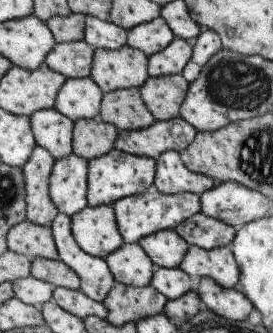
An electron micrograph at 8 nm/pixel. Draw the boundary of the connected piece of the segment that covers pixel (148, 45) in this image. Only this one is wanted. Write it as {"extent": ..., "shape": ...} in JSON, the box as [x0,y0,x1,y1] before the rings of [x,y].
{"extent":[127,16,174,57],"shape":[[[162,16],[127,30],[127,44],[143,51],[148,57],[170,45],[174,38],[174,32]]]}

